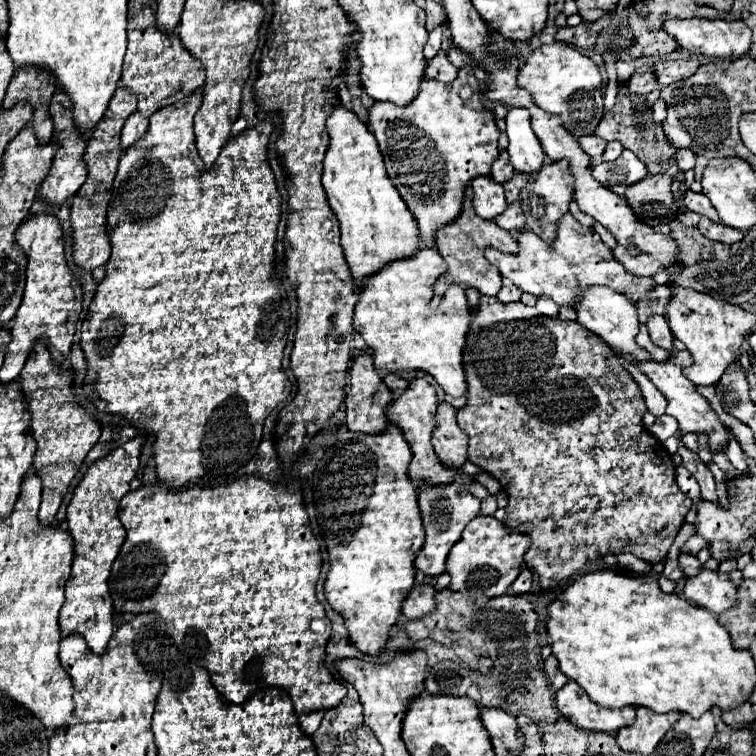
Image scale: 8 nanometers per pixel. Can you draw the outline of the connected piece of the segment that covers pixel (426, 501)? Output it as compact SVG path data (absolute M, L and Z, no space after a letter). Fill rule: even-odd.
M461 469L453 471L457 471L455 475L459 477L455 485L431 485L431 489L419 489L417 499L425 529L425 543L415 559L415 567L425 575L439 575L445 571L445 559L449 549L459 541L461 531L467 527L467 523L479 515L481 501L477 497L471 497L471 493L467 493L467 485L473 485L473 477L463 473Z

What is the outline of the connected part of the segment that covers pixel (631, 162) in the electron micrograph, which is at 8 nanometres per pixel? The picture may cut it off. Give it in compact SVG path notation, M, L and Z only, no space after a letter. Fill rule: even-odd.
M627 149L615 161L605 161L605 163L593 165L591 173L597 181L607 185L617 195L623 195L629 185L633 185L649 175L645 163L639 161L639 157ZM607 181L615 181L615 183L607 183Z

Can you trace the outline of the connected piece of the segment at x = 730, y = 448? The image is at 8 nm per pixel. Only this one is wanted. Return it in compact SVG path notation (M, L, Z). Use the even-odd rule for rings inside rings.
M731 437L731 445L727 445L727 457L729 457L729 461L731 461L731 465L737 469L737 471L741 471L741 473L747 473L749 471L749 467L747 467L747 463L745 463L745 453L743 453L743 449L739 447L739 443Z

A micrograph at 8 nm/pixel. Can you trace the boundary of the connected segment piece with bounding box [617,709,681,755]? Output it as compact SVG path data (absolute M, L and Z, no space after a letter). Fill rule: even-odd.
M637 709L635 723L617 731L617 743L625 751L649 755L679 717L681 713L655 713L651 709Z

